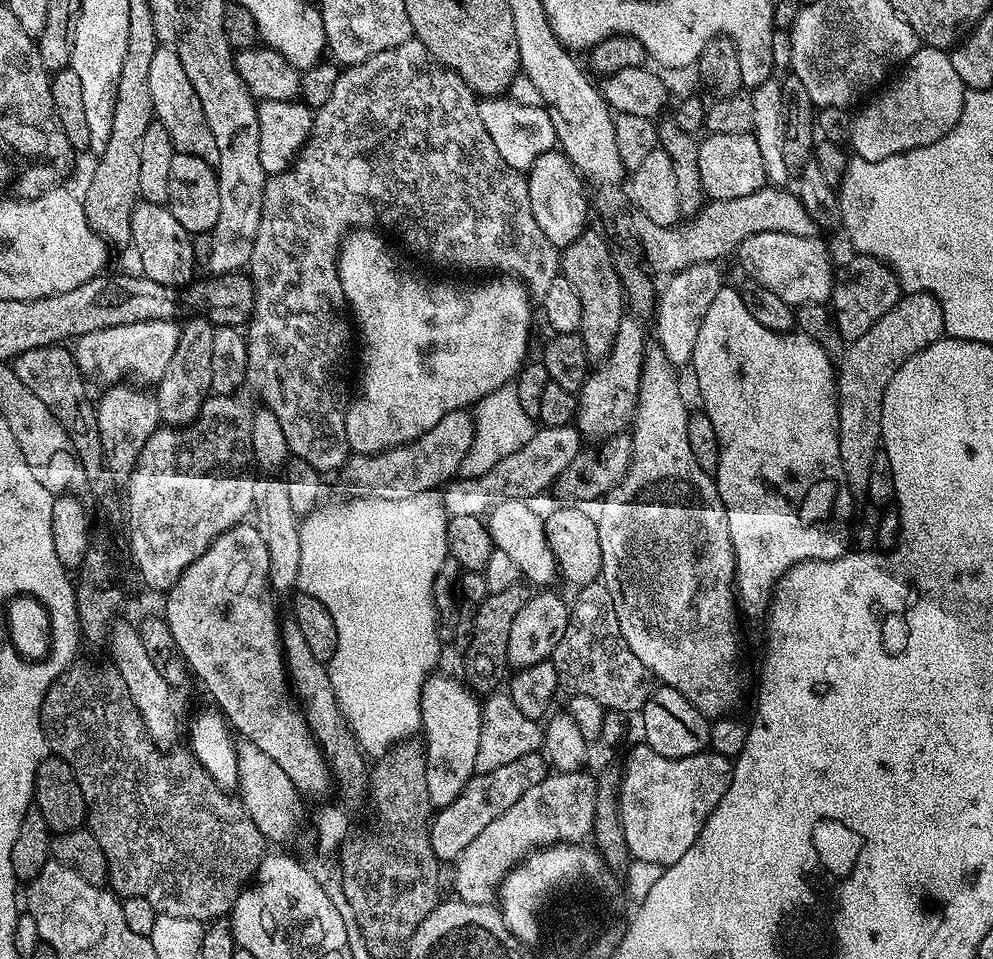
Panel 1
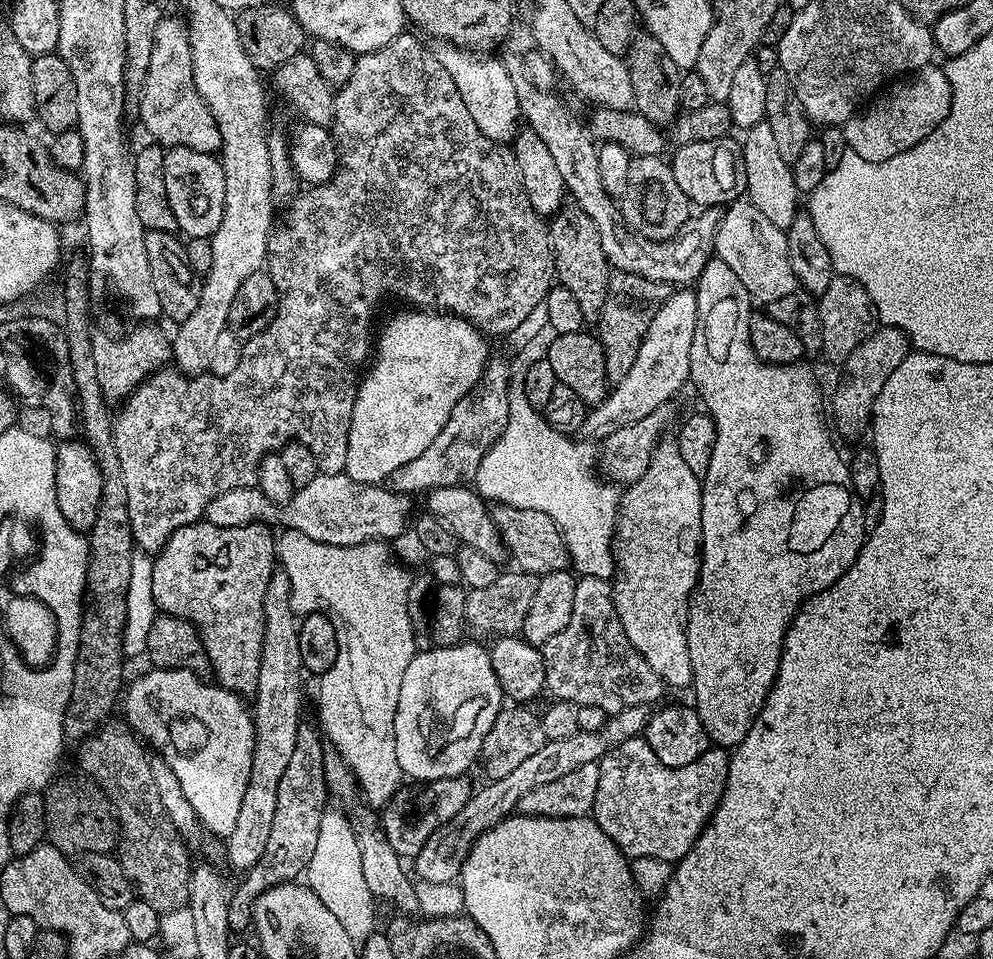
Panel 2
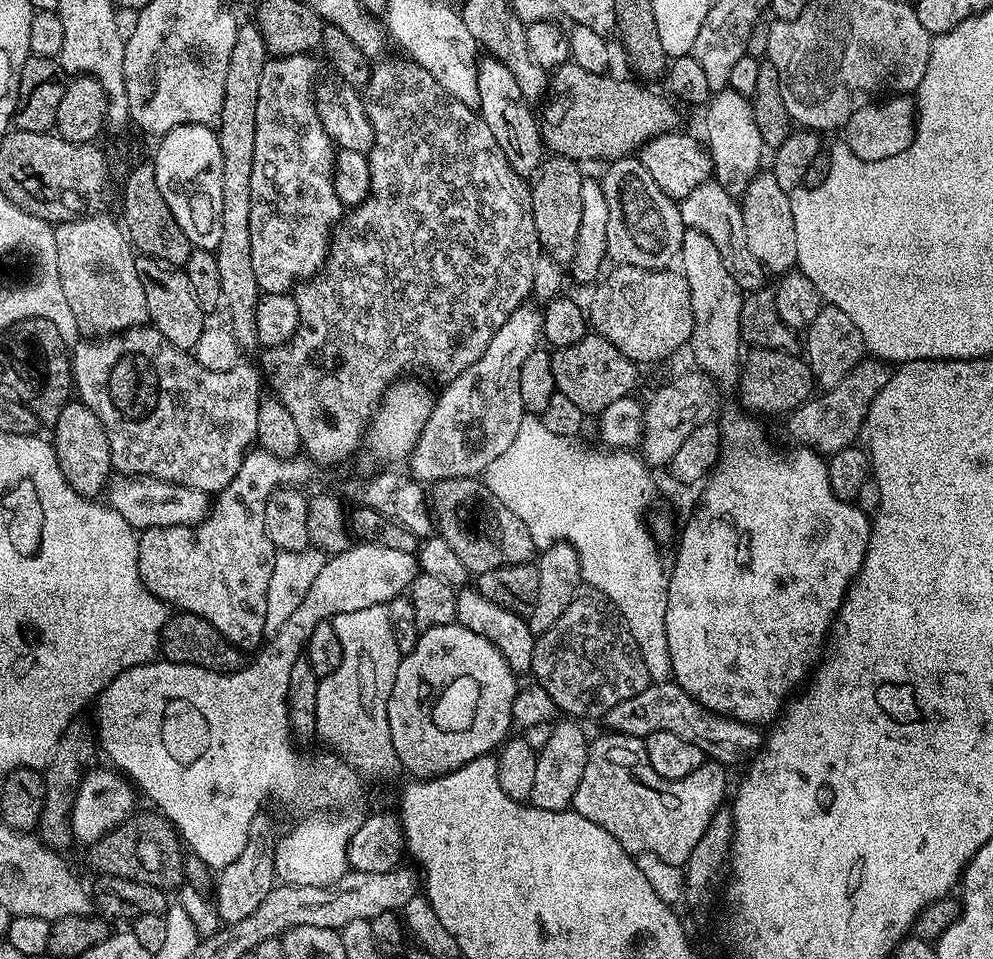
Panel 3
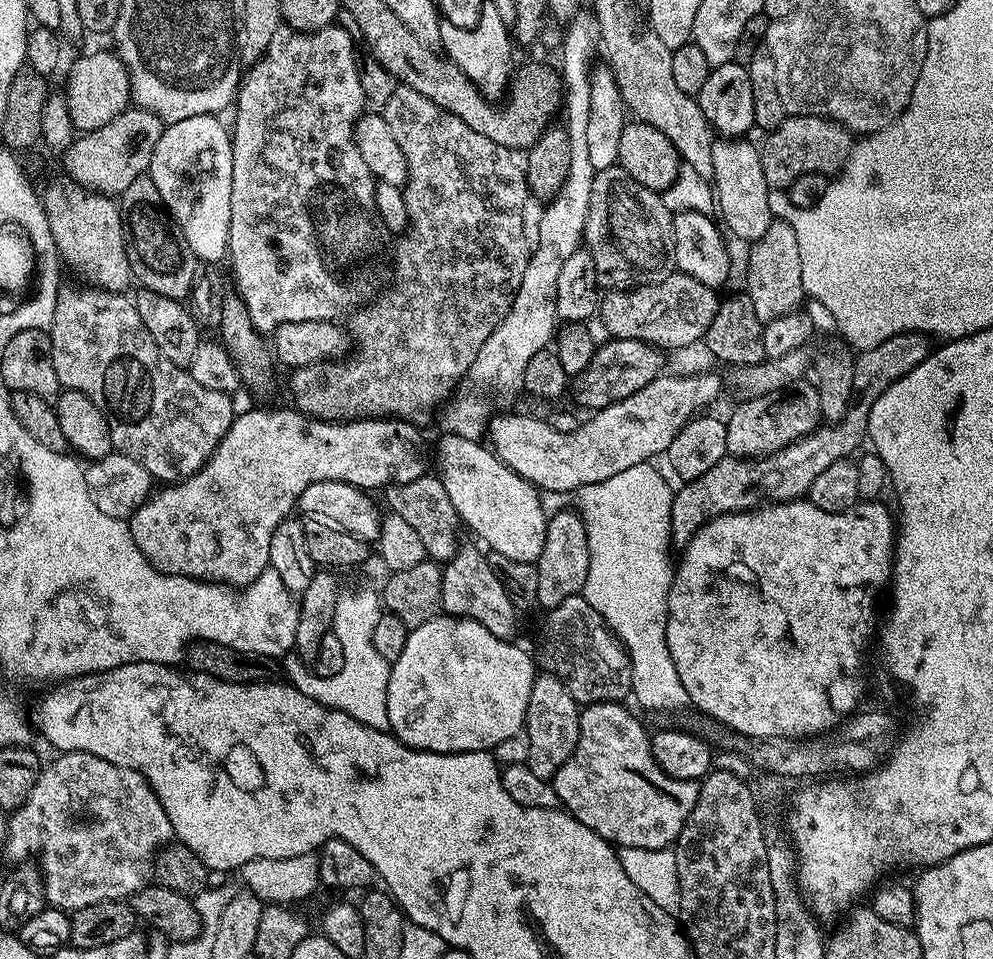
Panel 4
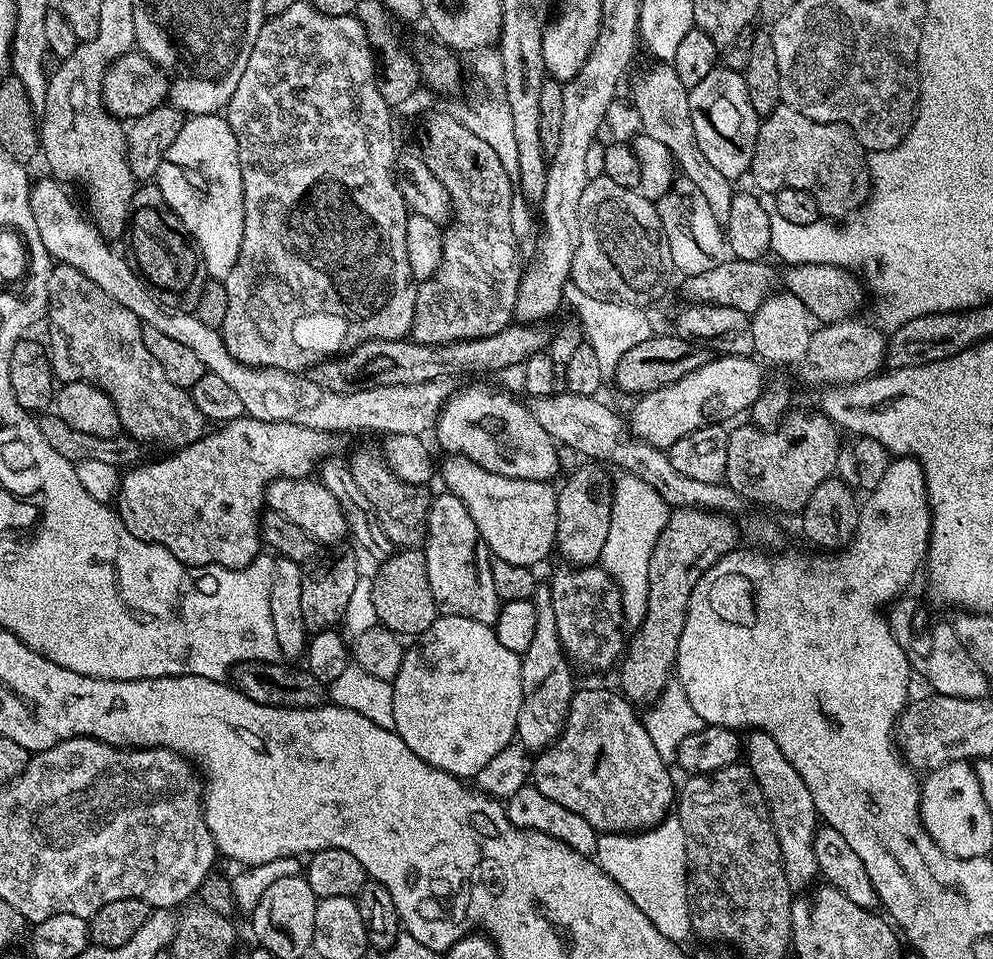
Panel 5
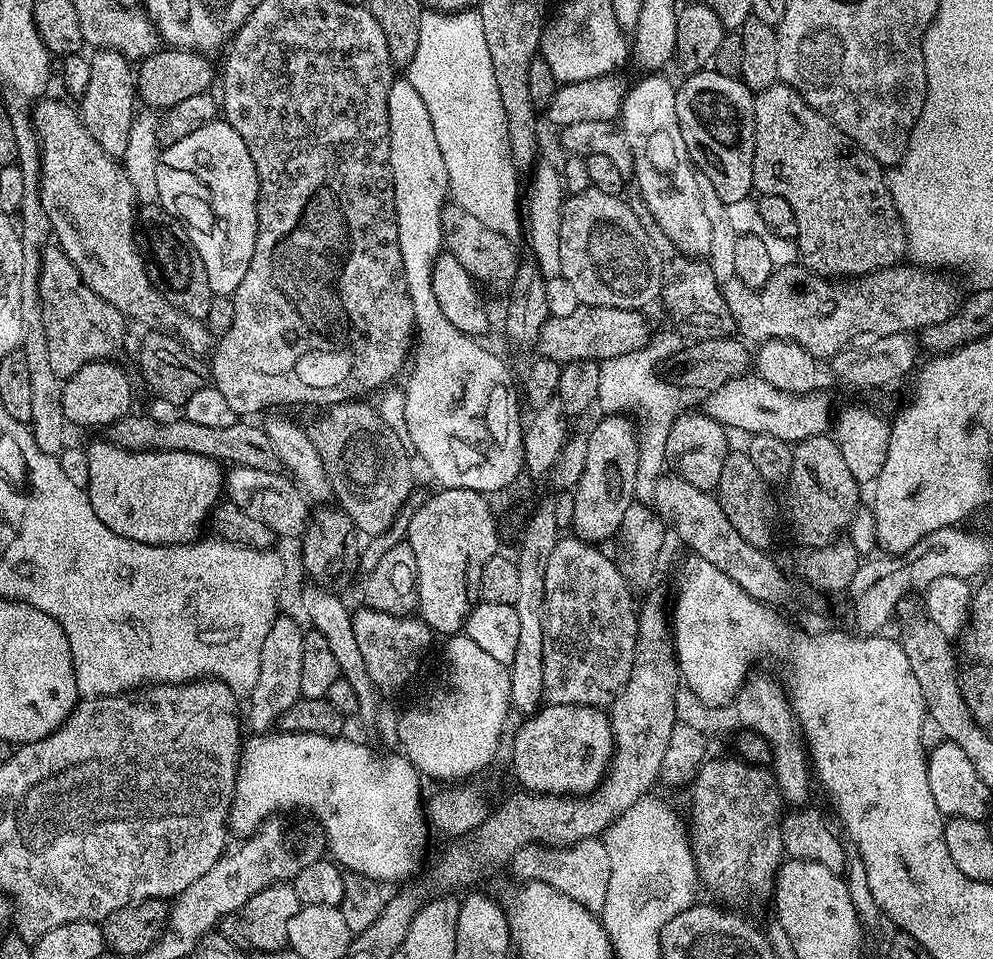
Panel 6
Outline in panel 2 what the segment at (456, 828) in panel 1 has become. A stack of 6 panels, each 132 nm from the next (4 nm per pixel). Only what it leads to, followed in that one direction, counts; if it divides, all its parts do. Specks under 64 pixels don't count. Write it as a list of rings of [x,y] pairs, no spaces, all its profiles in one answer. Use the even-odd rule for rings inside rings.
[[[462,775],[430,780],[419,786],[404,786],[393,792],[392,797],[383,805],[384,813],[379,813],[378,824],[384,830],[386,842],[395,850],[397,856],[414,858],[418,850],[422,850],[426,838],[430,838],[434,830],[450,822],[450,818],[454,818],[454,814],[458,814],[458,810],[466,806],[474,791],[474,784],[468,779],[467,775]]]

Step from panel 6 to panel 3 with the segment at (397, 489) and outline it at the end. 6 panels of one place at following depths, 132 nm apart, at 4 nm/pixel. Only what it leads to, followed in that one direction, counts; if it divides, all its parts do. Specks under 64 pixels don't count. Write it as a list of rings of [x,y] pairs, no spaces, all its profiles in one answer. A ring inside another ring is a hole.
[[[459,476],[433,481],[428,497],[437,533],[462,559],[469,573],[477,576],[498,566],[525,564],[533,559],[536,547],[522,518],[499,502],[483,479]]]

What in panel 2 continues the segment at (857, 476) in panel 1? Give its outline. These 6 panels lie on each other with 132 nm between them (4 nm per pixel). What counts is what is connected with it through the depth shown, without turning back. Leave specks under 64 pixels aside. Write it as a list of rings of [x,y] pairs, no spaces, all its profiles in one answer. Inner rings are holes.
[[[880,326],[875,329],[873,334],[866,338],[864,342],[848,358],[842,363],[844,373],[840,376],[840,381],[836,384],[836,389],[832,392],[832,416],[830,412],[830,420],[836,423],[836,428],[845,436],[846,439],[852,440],[855,436],[860,436],[869,431],[872,423],[872,407],[878,398],[878,394],[882,390],[882,386],[886,386],[886,378],[890,378],[890,374],[894,374],[894,370],[898,370],[898,366],[902,366],[902,362],[908,357],[910,345],[907,336],[897,328]]]

